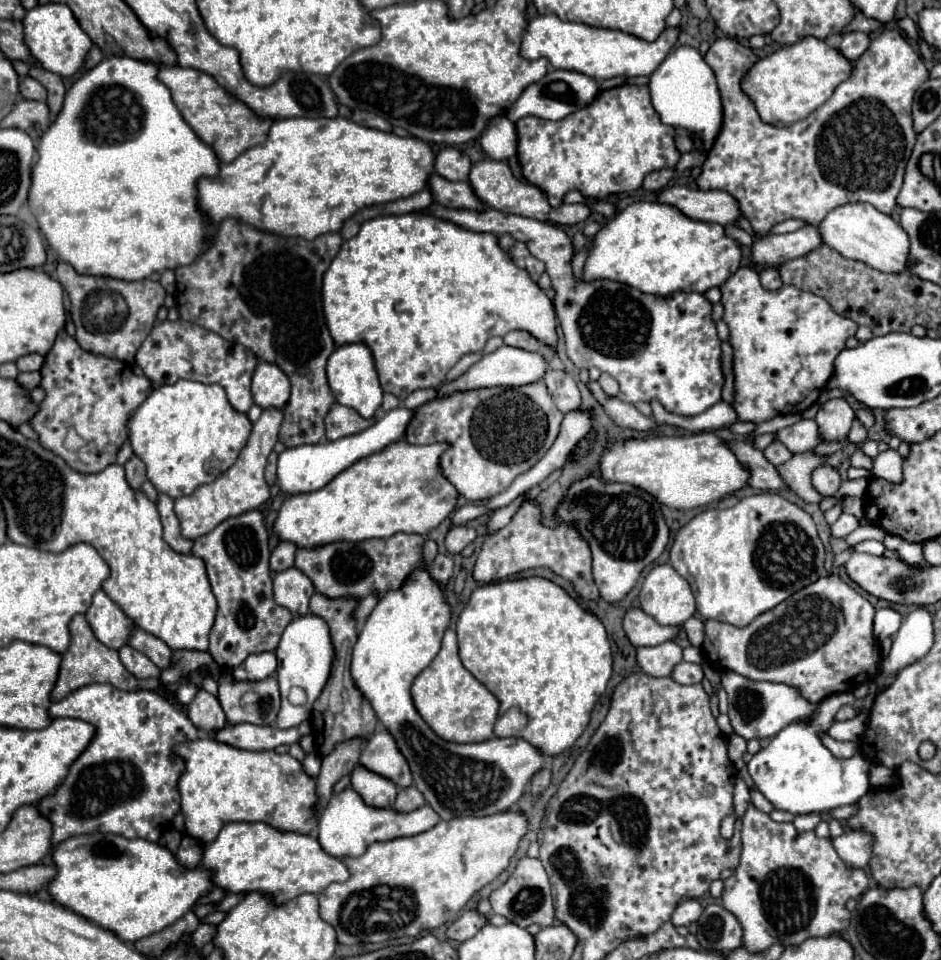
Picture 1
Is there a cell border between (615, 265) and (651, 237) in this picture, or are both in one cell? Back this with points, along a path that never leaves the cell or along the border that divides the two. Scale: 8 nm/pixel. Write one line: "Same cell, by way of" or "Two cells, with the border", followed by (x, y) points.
Same cell, by way of (622, 266)

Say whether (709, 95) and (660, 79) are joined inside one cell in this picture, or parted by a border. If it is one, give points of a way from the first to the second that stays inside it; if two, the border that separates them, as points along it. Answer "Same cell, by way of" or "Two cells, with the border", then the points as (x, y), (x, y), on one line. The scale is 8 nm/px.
Same cell, by way of (684, 89)

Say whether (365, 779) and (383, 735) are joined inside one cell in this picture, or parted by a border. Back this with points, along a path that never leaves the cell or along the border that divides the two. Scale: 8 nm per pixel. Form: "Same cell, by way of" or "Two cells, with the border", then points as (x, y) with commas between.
Two cells, with the border (359, 764), (373, 772), (377, 772), (377, 774), (381, 774), (381, 776), (385, 776), (385, 778), (389, 778), (399, 789)

